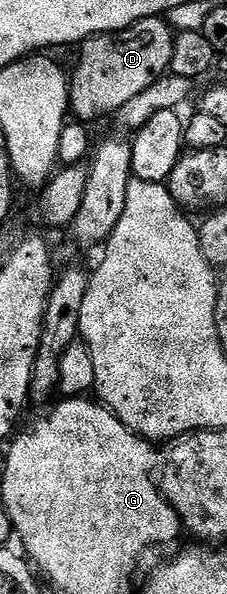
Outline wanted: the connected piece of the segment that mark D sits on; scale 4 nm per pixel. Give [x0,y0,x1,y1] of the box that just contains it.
[68,16,175,123]

